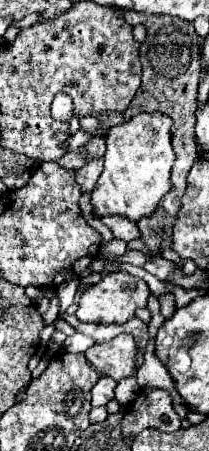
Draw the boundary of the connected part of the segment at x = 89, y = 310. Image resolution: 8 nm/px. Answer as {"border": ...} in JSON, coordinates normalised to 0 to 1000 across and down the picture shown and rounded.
{"border":[[[536,603],[507,608],[469,630],[431,634],[392,647],[383,674],[373,674],[373,710],[383,714],[459,714],[459,718],[593,718],[622,705],[641,705],[651,683],[689,683],[708,670],[718,643],[689,621],[612,608],[612,603]]]}

